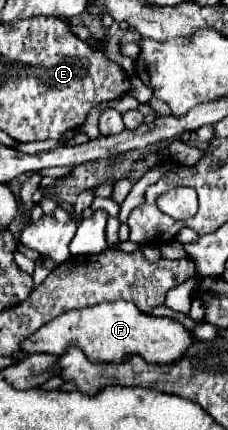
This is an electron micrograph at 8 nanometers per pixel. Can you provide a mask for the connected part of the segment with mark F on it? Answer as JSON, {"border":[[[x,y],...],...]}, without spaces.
{"border":[[[116,301],[116,303],[102,303],[96,307],[84,307],[84,311],[68,311],[50,323],[46,323],[32,339],[22,343],[26,353],[50,353],[62,355],[70,345],[82,347],[92,361],[104,363],[120,363],[126,355],[140,355],[146,363],[160,363],[170,365],[180,361],[186,355],[186,349],[196,345],[192,331],[184,327],[180,321],[170,317],[154,317],[140,313],[134,303]]]}

